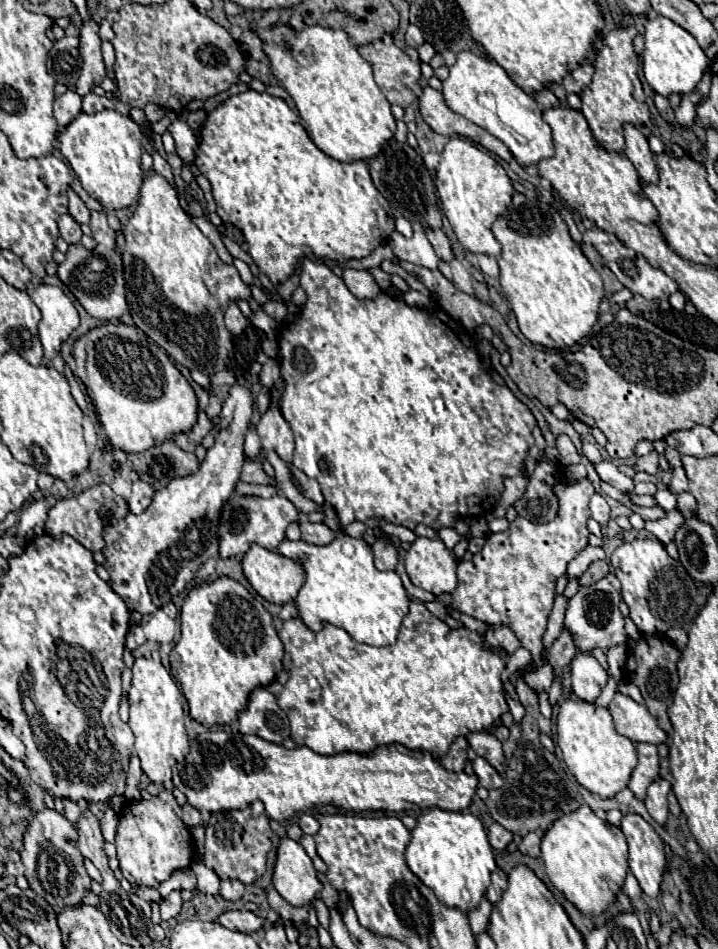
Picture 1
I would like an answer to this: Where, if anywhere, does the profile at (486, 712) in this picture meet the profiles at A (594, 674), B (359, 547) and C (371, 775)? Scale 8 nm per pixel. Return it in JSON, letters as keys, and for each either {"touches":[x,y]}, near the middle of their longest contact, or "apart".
{"A":"apart","B":{"touches":[349,633]},"C":{"touches":[370,751]}}

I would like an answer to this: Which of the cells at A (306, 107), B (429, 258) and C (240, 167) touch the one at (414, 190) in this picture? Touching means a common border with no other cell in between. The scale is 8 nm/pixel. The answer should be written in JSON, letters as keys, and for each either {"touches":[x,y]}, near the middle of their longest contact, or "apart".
{"A":{"touches":[381,150]},"B":{"touches":[419,224]},"C":{"touches":[375,186]}}

